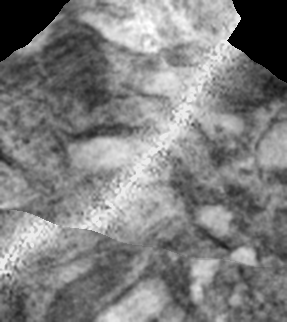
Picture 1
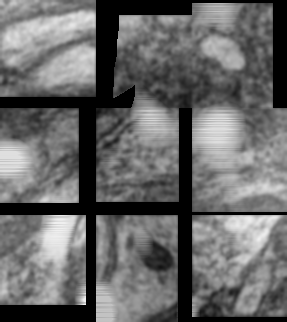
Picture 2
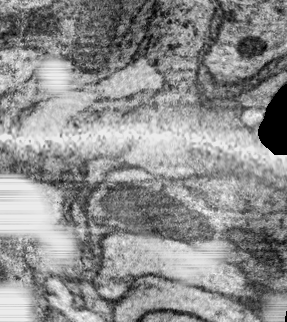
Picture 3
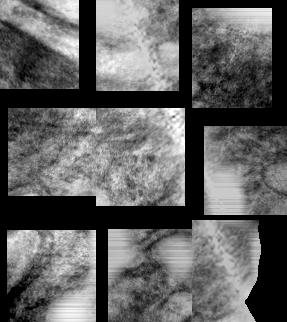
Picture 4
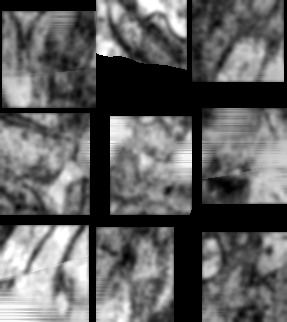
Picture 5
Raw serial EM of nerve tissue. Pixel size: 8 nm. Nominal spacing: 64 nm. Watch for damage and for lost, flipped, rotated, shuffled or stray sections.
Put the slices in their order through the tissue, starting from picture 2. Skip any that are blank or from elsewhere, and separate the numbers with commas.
2, 4, 1, 3, 5

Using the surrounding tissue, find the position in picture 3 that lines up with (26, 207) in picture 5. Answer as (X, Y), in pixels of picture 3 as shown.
(118, 51)

